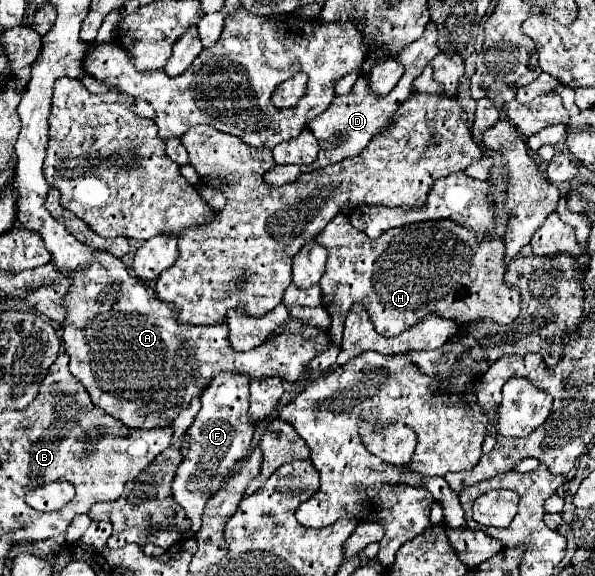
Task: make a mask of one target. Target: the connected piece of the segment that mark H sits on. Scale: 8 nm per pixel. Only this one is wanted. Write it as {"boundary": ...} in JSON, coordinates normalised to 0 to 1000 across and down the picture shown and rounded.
{"boundary":[[[570,370],[533,408],[533,422],[546,425],[553,436],[550,464],[536,495],[543,505],[539,530],[550,536],[560,557],[553,571],[553,585],[566,599],[573,595],[580,550],[600,523],[617,536],[620,554],[630,564],[630,575],[647,585],[661,585],[681,575],[684,568],[697,564],[721,543],[731,543],[748,554],[761,554],[768,561],[805,557],[805,554],[859,561],[872,547],[872,533],[876,533],[872,505],[845,491],[845,474],[852,460],[845,453],[849,425],[842,411],[832,411],[832,408],[815,411],[805,422],[795,398],[782,398],[778,391],[768,391],[765,384],[741,380],[741,384],[714,384],[714,387],[664,394],[664,398],[654,398],[637,415],[620,415],[613,405],[607,405],[587,387],[583,373]]]}

